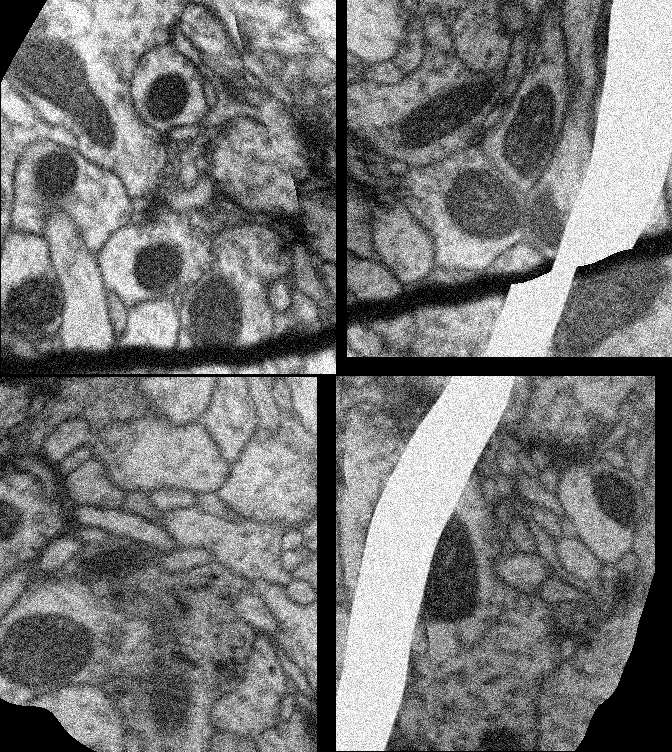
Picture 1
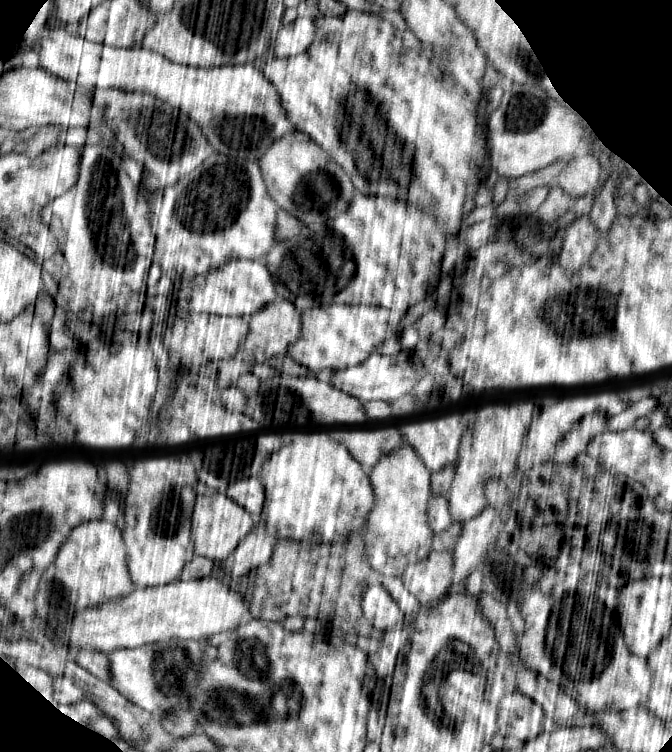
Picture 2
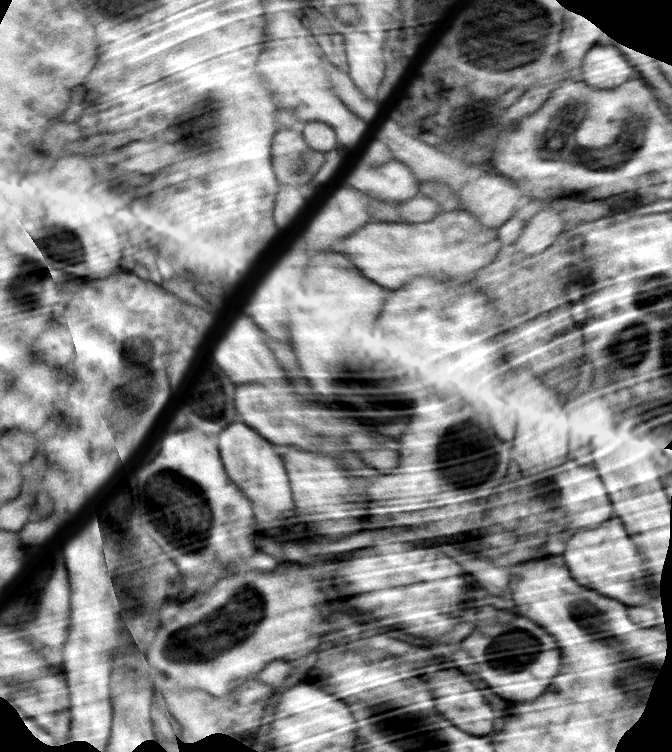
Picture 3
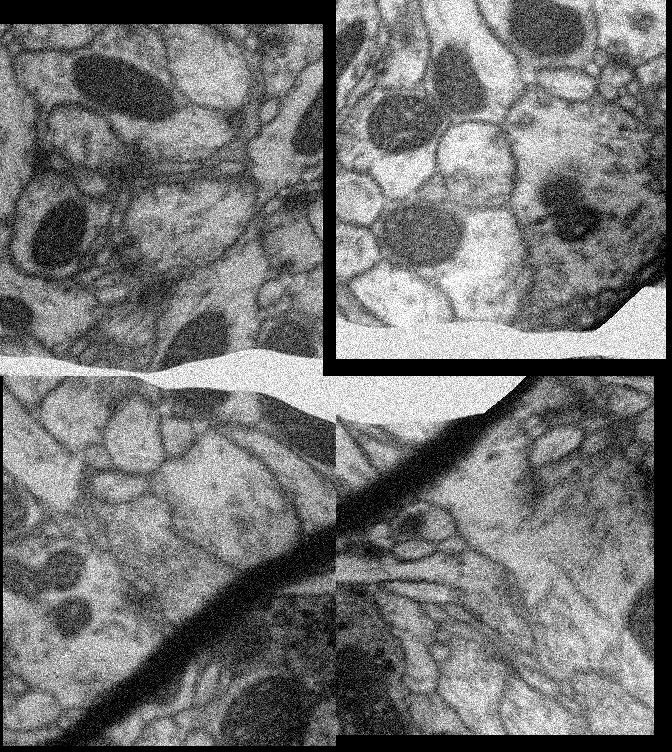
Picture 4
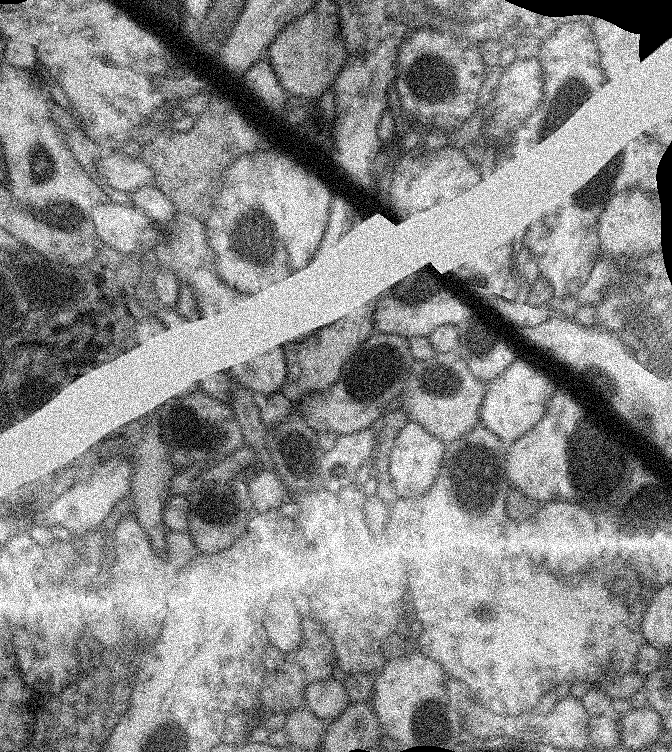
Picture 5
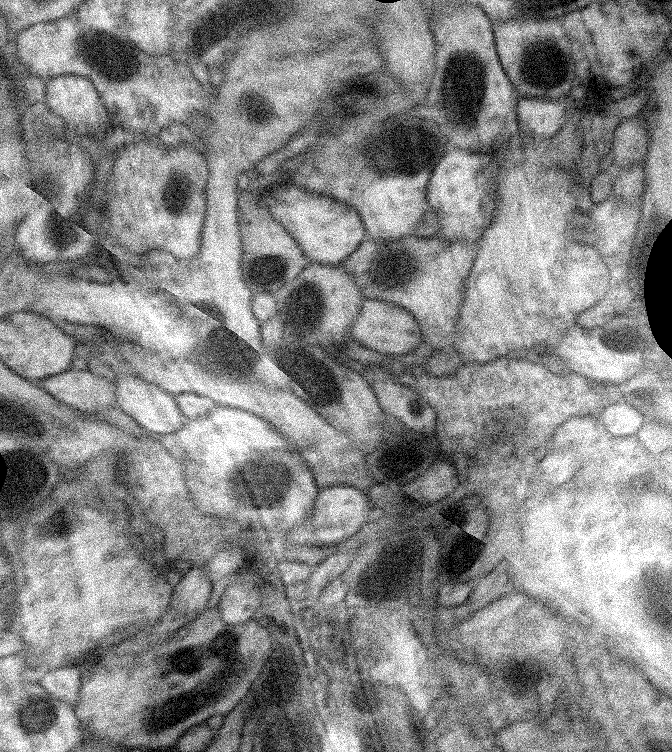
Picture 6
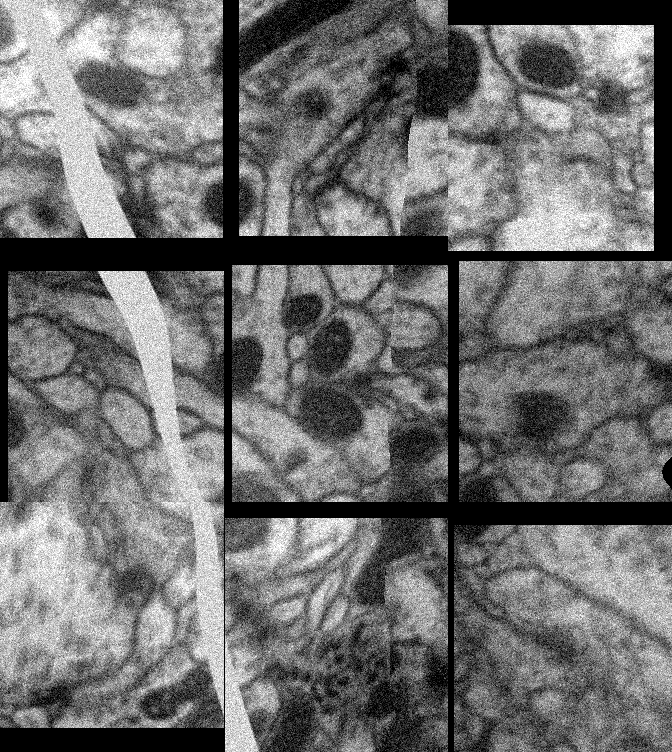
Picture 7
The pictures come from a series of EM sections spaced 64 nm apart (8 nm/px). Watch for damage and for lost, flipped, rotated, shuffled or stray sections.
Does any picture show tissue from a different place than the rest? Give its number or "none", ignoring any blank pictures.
none

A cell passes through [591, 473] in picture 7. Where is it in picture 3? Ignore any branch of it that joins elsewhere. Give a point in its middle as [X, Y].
[150, 158]

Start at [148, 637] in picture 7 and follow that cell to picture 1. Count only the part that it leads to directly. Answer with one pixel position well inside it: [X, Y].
[68, 437]

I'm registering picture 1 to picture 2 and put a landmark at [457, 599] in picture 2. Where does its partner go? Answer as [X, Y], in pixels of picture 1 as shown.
[66, 517]

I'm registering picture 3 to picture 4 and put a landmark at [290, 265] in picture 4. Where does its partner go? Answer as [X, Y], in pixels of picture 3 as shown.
[342, 470]

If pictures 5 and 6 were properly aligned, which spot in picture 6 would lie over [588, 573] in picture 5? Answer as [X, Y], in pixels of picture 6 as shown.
[495, 186]

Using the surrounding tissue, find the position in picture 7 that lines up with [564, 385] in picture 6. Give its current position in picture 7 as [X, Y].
[623, 372]

